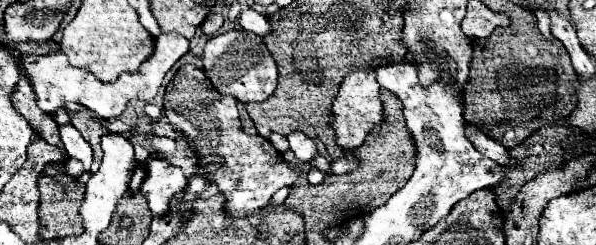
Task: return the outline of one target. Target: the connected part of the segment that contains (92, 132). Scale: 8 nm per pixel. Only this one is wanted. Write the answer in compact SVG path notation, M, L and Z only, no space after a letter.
M75 113L75 117L71 119L71 123L81 131L81 135L85 137L85 141L93 147L93 165L91 165L91 173L95 173L99 169L99 163L103 159L103 151L101 151L101 145L99 145L99 139L101 135L107 133L105 125L103 125L103 119L97 117L95 113Z

